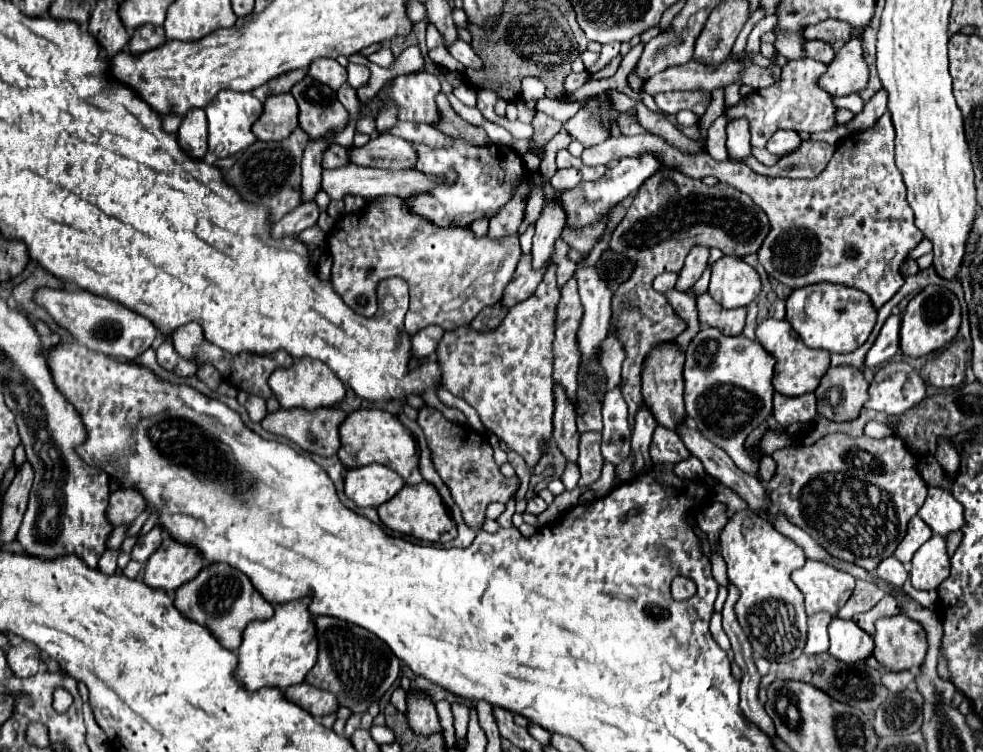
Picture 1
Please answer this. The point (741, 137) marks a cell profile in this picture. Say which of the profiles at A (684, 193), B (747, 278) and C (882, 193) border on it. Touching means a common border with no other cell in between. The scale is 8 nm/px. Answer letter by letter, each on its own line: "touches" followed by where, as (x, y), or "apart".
A: apart
B: apart
C: touches (734, 162)

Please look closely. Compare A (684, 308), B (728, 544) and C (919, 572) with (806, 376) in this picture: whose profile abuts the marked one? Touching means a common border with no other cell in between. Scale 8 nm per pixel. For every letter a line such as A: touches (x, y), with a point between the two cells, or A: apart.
A: apart
B: apart
C: apart

